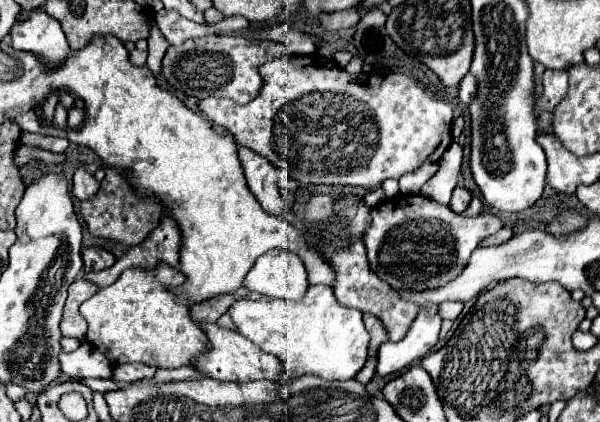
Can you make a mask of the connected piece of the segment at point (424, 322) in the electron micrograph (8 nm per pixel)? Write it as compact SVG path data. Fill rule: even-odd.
M423 305L419 317L413 321L405 339L397 343L383 343L377 355L377 375L385 377L405 369L407 365L423 359L437 343L441 317L437 305Z

